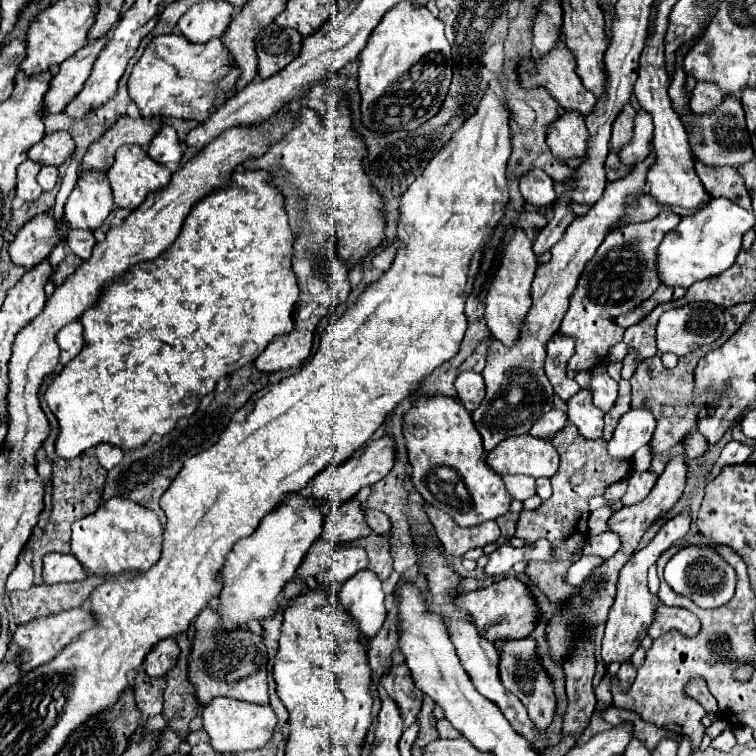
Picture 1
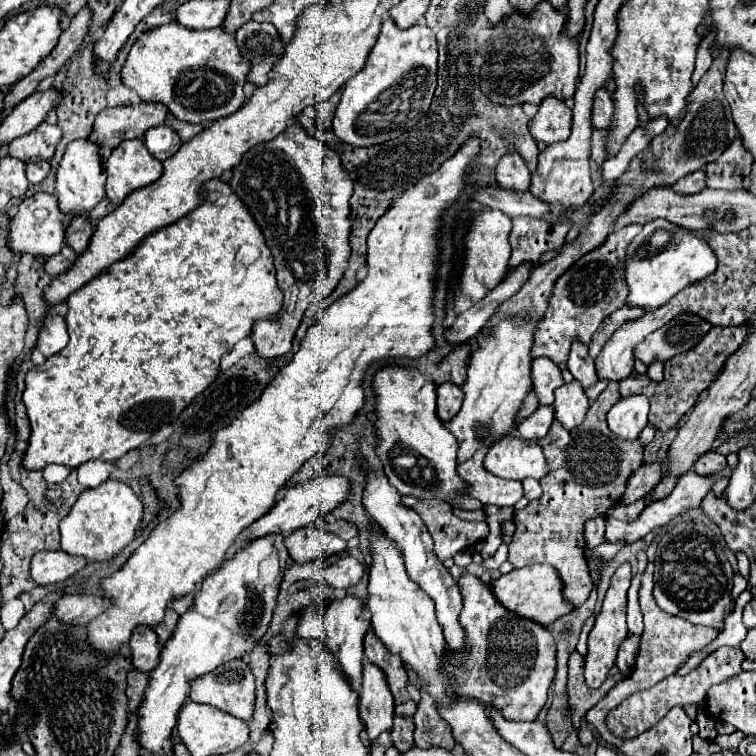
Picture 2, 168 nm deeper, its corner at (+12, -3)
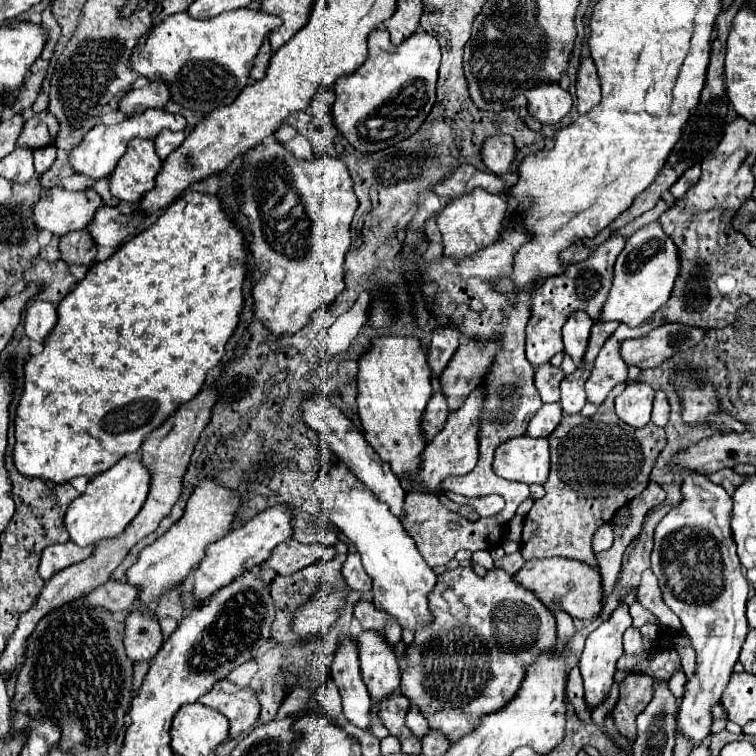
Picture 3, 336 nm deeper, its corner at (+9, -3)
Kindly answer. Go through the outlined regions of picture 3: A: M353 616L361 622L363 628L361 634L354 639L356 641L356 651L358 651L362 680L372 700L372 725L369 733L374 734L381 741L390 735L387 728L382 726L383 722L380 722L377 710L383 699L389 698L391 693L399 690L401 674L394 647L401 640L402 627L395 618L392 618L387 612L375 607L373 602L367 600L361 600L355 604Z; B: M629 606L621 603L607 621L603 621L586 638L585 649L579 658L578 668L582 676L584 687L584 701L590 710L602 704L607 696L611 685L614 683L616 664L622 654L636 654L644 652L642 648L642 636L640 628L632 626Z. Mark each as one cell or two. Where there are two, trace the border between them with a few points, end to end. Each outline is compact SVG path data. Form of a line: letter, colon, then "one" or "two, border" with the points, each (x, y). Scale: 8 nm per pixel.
A: two, border (363, 629), (378, 629), (394, 646)
B: two, border (631, 626), (621, 636), (624, 652)

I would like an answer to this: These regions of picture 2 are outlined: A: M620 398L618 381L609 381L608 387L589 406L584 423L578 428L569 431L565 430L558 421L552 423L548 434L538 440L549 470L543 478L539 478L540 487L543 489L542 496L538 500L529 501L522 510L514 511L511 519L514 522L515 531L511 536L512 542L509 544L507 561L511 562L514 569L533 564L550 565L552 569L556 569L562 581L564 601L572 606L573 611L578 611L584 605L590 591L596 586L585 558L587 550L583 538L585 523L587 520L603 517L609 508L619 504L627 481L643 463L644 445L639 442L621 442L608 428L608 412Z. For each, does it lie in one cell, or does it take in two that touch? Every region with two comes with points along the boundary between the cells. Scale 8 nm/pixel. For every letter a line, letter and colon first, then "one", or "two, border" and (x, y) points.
A: one

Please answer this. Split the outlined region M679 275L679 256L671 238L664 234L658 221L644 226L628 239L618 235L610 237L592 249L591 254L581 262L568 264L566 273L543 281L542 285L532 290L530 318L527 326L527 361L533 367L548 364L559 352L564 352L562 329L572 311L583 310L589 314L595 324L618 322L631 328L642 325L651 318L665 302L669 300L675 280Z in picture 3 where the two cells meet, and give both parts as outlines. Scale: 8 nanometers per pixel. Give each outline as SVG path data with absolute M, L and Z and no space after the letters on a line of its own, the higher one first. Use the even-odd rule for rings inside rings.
M659 222L640 228L626 239L623 250L616 258L612 286L594 323L618 322L631 328L642 325L669 300L678 275L678 250L671 238L664 234Z
M618 235L610 237L592 249L591 254L581 262L568 264L566 273L543 281L532 290L530 318L527 326L527 361L533 367L548 364L559 352L564 352L562 329L572 311L583 310L593 321L600 313L600 307L607 300L608 290L612 286L612 275L616 258L625 246L626 238Z

